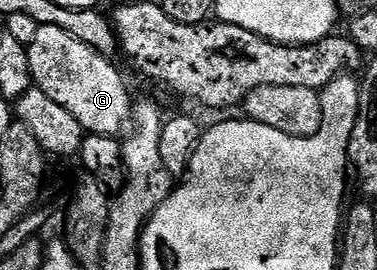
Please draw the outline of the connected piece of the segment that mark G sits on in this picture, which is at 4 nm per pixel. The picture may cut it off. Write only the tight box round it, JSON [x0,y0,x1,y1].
[27,24,132,137]

